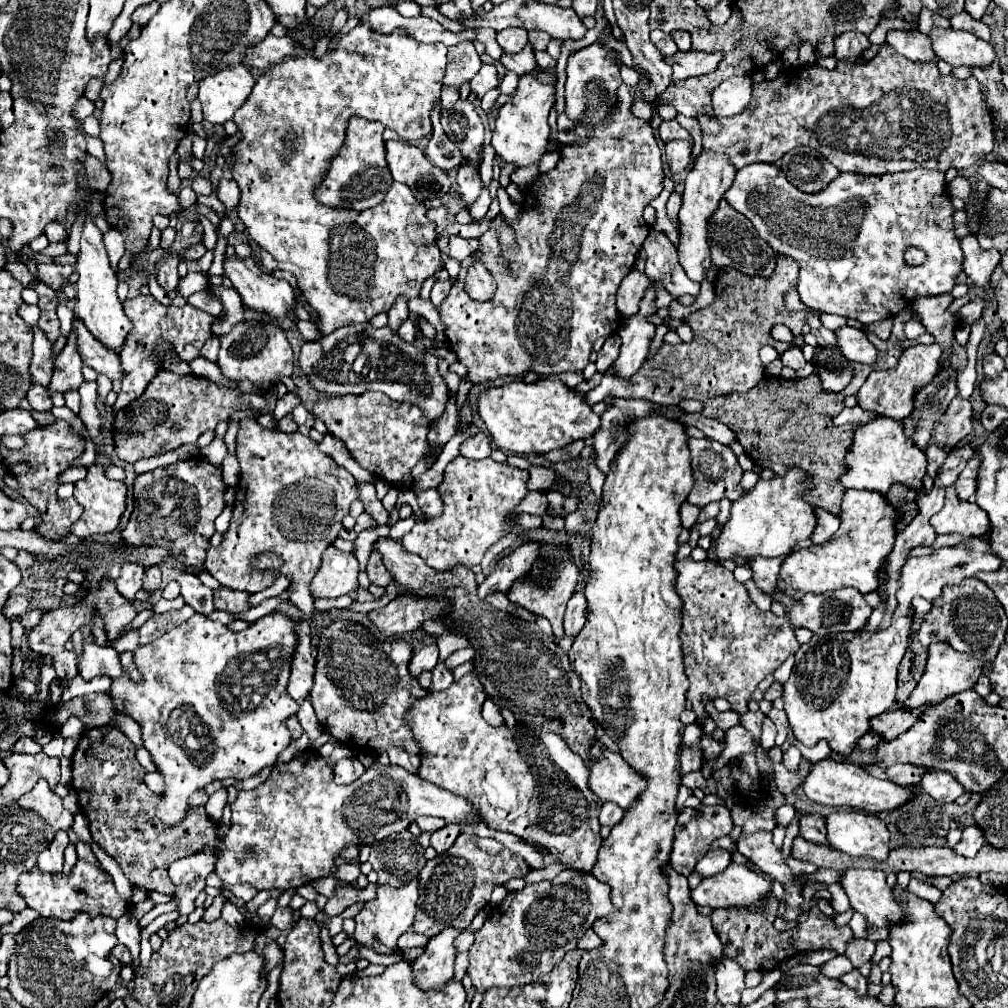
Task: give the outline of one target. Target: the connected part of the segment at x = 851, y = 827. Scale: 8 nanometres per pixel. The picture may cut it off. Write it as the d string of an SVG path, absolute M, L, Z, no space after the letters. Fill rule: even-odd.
M838 811L826 817L828 841L834 849L852 857L886 859L890 831L882 819L860 811Z

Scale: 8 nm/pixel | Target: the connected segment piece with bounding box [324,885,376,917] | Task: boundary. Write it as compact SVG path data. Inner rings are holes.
M338 885L332 893L332 897L328 899L324 911L326 915L334 917L340 915L344 909L348 909L352 903L360 903L360 901L370 901L376 895L376 885L368 885L364 889L352 889L352 885Z

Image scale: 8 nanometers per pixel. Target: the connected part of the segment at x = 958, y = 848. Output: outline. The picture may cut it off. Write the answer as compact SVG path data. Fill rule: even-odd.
M968 825L968 827L962 831L962 839L960 839L960 843L954 845L952 851L954 851L956 855L974 857L974 855L980 851L980 847L982 847L984 843L986 843L986 841L982 839L982 831L976 831L974 825Z

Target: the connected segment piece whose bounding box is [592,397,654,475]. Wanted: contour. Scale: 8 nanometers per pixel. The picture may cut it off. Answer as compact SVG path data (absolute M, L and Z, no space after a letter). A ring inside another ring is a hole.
M606 397L604 403L608 405L608 409L600 415L602 427L594 435L592 449L596 455L596 467L606 475L618 449L628 439L628 431L626 431L628 421L636 417L646 417L650 409L654 409L654 405L650 401L616 399L616 397Z

